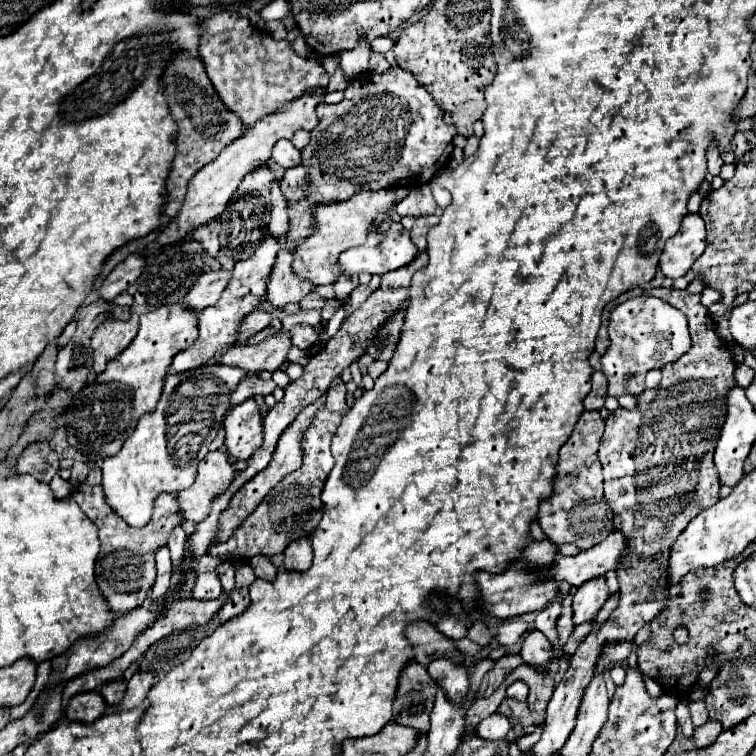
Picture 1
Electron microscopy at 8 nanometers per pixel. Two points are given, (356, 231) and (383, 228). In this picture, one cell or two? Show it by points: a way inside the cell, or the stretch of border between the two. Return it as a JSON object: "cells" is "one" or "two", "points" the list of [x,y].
{"cells":"two","points":[[343,274],[343,271],[339,270],[339,256],[346,249],[363,245],[372,230],[375,220],[380,215],[388,215]]}

